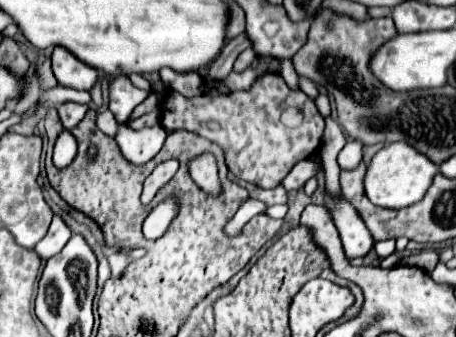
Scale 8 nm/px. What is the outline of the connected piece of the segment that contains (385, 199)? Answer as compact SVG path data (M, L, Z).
M389 143L373 155L373 159L367 167L367 173L363 177L365 195L377 207L401 209L401 207L407 207L409 203L417 203L417 199L421 199L421 195L425 195L435 173L437 173L437 167L425 155L421 155L417 149L409 147L407 143Z

